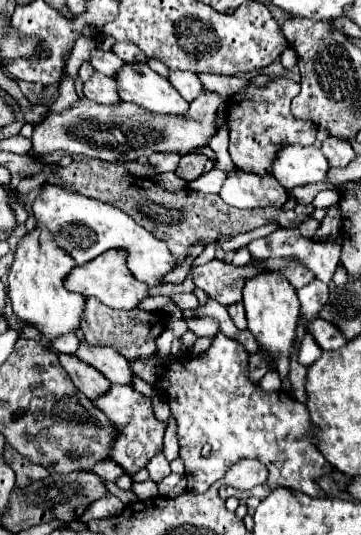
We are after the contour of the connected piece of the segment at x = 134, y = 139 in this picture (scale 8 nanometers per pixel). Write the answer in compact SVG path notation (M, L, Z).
M214 92L200 94L194 102L190 102L190 110L184 116L162 116L152 114L136 104L96 104L90 100L78 100L70 110L56 114L50 110L48 118L34 128L32 136L32 152L34 162L40 162L38 156L44 152L66 150L74 154L88 154L92 158L108 160L108 162L130 162L140 156L150 156L156 152L174 152L174 154L190 154L208 146L208 142L216 136L216 110L224 100Z

